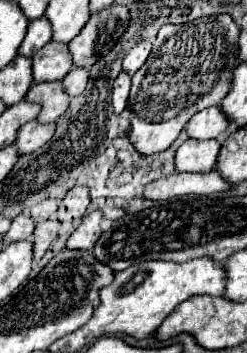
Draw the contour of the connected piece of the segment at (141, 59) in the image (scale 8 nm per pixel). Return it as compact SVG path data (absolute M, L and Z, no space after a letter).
M149 40L139 42L139 44L123 58L123 70L129 72L129 74L133 74L135 70L139 70L139 66L145 64L149 52L151 52L151 42L149 42Z

